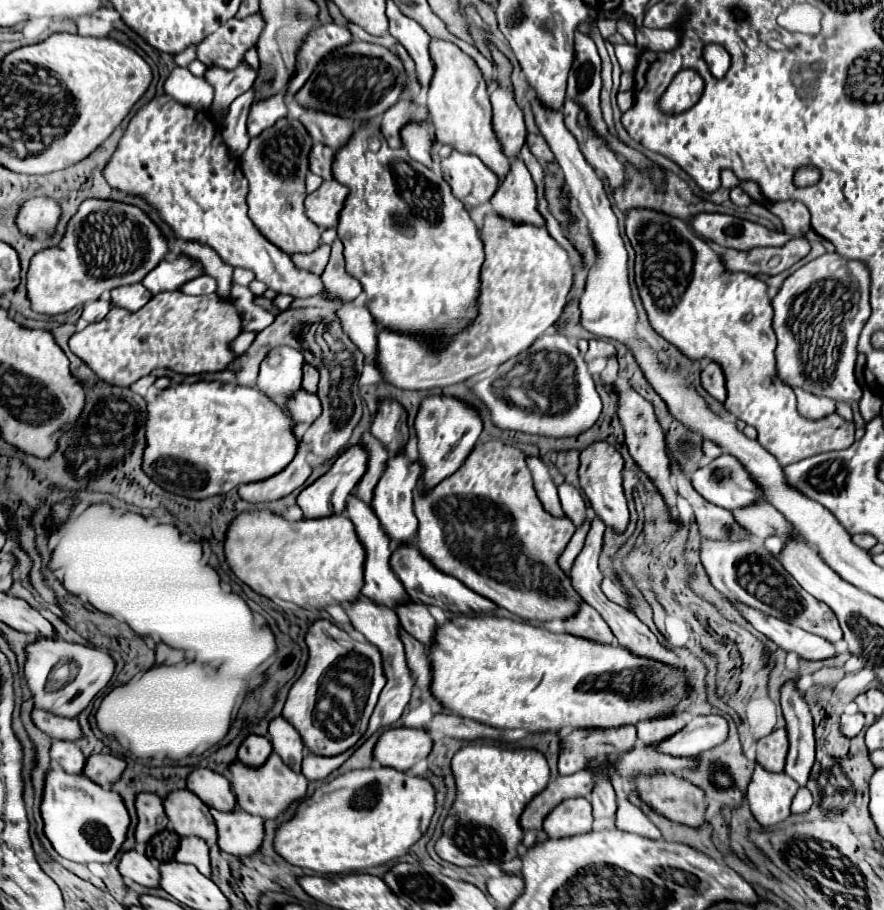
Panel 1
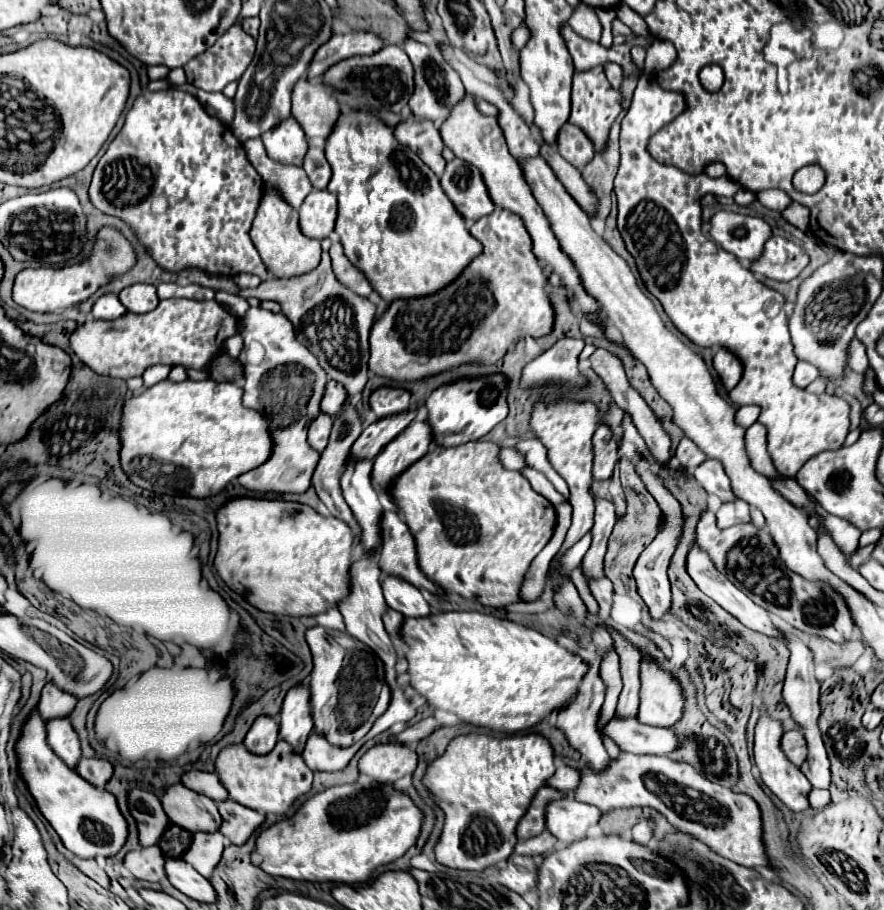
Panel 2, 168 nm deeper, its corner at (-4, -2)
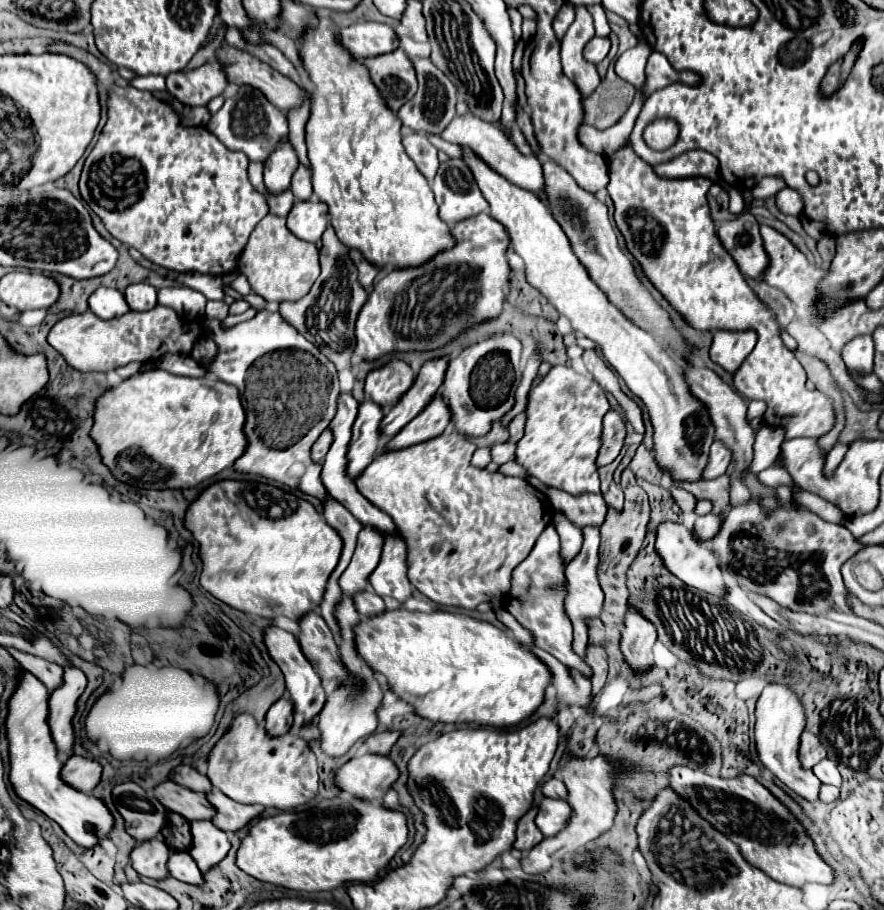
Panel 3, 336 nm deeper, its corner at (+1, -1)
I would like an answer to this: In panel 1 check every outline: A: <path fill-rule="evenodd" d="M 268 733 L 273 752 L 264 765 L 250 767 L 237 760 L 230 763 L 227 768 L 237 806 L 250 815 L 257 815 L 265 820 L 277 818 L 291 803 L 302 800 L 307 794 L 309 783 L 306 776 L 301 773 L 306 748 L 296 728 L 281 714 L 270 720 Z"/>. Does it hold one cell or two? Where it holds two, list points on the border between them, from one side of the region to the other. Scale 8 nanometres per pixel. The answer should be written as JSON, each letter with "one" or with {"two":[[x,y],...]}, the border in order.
{"A":{"two":[[273,752],[295,771],[300,772]]}}

